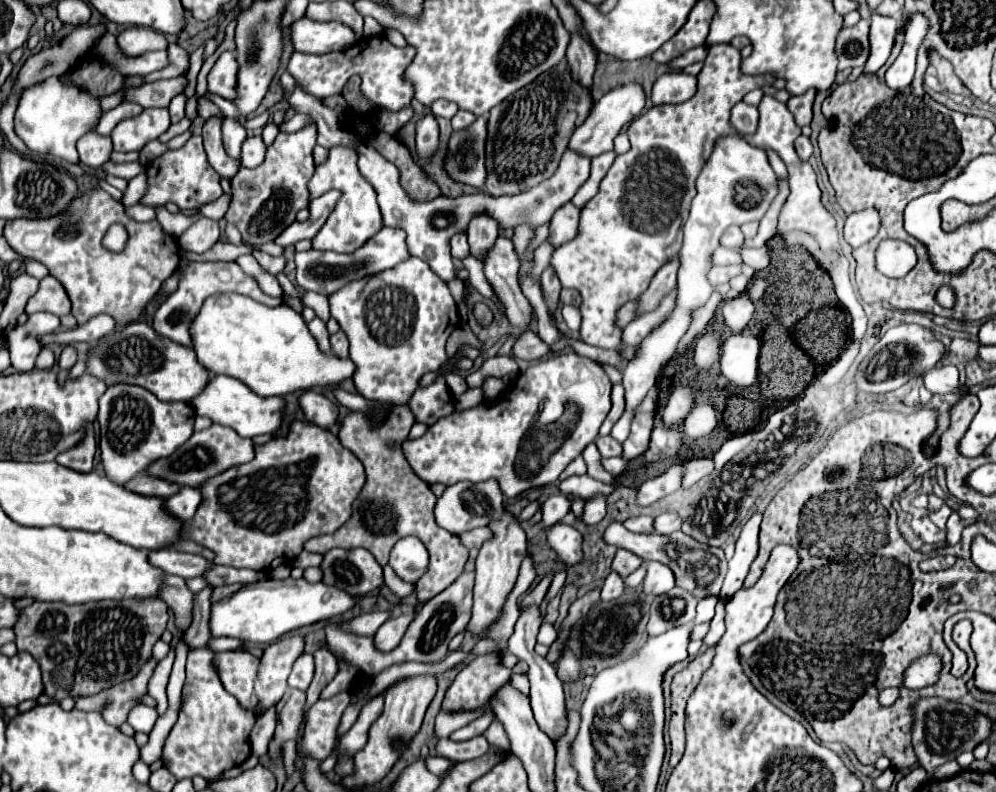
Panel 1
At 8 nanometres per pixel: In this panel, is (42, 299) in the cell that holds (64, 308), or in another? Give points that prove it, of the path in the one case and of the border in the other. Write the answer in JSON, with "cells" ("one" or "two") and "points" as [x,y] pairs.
{"cells":"one","points":[[53,304]]}

